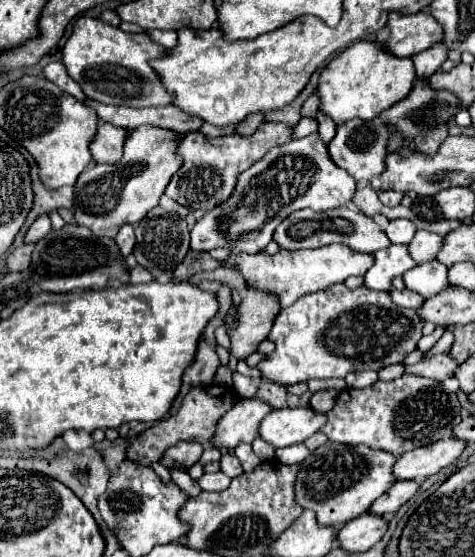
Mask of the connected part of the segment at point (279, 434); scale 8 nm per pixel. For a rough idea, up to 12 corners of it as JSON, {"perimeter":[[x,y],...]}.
{"perimeter":[[309,407],[273,409],[259,437],[273,447],[303,443],[325,415]]}

